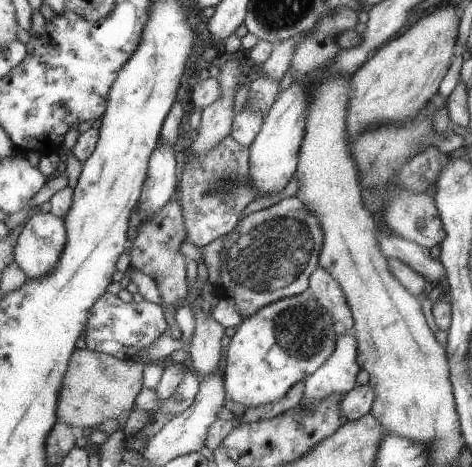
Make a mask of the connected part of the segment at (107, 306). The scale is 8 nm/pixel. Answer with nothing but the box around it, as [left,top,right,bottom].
[83,292,166,359]

